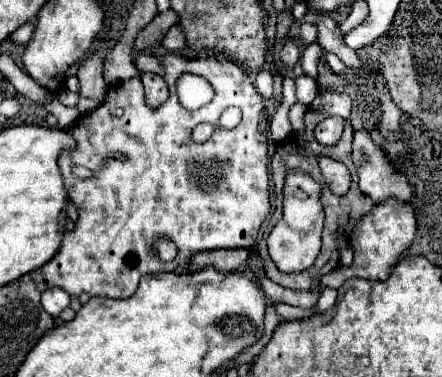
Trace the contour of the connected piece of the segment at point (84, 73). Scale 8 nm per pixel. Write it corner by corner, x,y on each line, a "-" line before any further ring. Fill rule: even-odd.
90,54
80,66
76,76
80,78
80,96
86,98
98,98
98,102
104,100
106,88
108,84
102,78
102,66
104,66
104,58
100,58
98,54

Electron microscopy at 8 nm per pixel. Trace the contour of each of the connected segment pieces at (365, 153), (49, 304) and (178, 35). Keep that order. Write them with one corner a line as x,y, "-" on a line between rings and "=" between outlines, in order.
366,130
354,132
352,162
358,170
358,186
362,194
370,196
376,204
384,202
388,196
400,198
400,202
414,200
414,186
394,170
=
48,288
44,294
42,294
42,306
44,310
50,314
50,316
58,316
66,306
70,304
70,294
64,292
62,288
=
172,26
162,41
162,45
166,50
170,52
176,52
176,50
182,50
186,46
186,40
184,40
184,34
180,30
180,26

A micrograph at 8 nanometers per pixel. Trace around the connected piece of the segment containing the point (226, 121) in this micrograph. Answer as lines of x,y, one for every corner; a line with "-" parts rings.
230,107
221,115
219,124
223,128
233,129
240,123
241,118
241,111
236,107

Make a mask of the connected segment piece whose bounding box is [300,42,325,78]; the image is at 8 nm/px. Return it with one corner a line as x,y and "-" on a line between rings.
317,42
307,46
300,58
302,69
306,75
312,78
316,78
318,76
317,62
319,57
324,53
325,51

